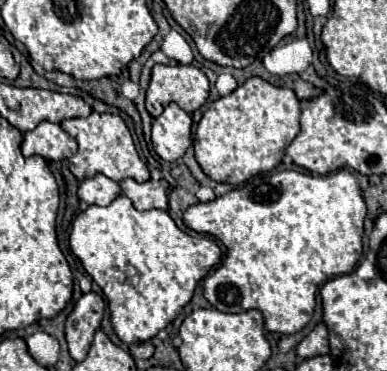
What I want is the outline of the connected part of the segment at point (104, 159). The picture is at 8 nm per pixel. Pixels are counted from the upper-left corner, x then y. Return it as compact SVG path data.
M92 111L84 119L80 119L80 117L66 119L60 125L68 135L72 135L78 141L78 153L72 155L68 161L68 167L78 181L84 181L96 173L102 173L112 181L122 181L128 177L134 181L140 181L140 183L148 181L150 173L148 173L146 165L142 163L142 159L138 157L132 135L120 115Z

